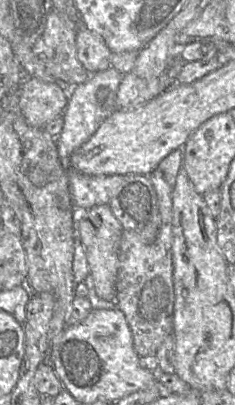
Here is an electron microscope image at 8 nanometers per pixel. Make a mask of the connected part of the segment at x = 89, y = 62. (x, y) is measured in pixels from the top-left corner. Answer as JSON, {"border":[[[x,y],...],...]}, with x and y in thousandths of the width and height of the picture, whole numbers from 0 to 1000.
{"border":[[[332,69],[323,81],[328,143],[383,183],[472,165],[472,123],[430,86],[370,72]]]}

